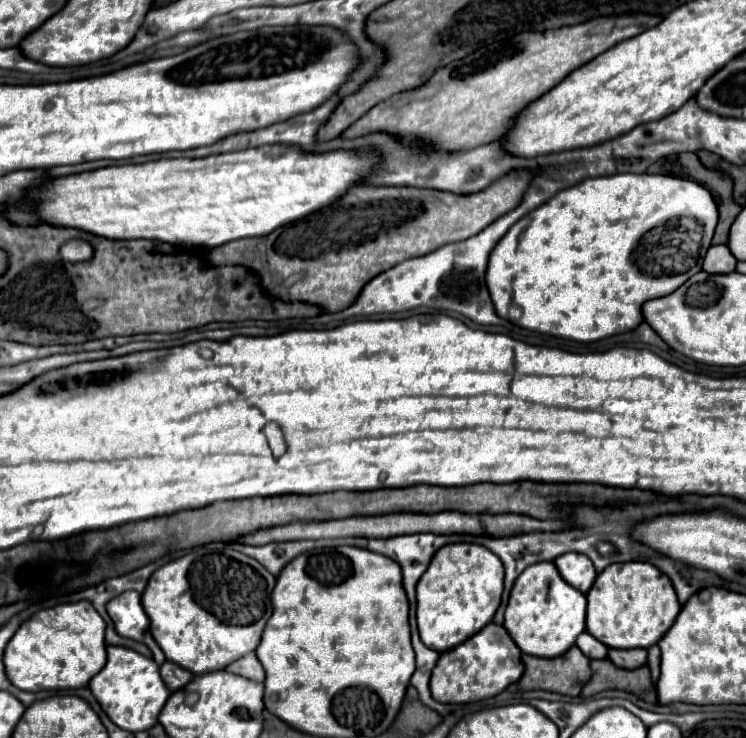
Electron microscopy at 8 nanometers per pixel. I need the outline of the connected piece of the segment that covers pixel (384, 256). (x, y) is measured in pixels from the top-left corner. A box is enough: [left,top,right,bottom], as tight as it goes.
[203,171,533,313]

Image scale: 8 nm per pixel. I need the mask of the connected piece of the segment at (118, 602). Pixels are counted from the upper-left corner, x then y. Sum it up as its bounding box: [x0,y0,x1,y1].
[107,591,165,665]

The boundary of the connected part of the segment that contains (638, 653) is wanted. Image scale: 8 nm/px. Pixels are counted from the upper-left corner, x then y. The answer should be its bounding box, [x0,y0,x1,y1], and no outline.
[609,649,647,669]

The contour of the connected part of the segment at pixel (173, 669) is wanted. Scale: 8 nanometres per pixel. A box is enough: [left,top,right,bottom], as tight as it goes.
[159,661,193,693]

